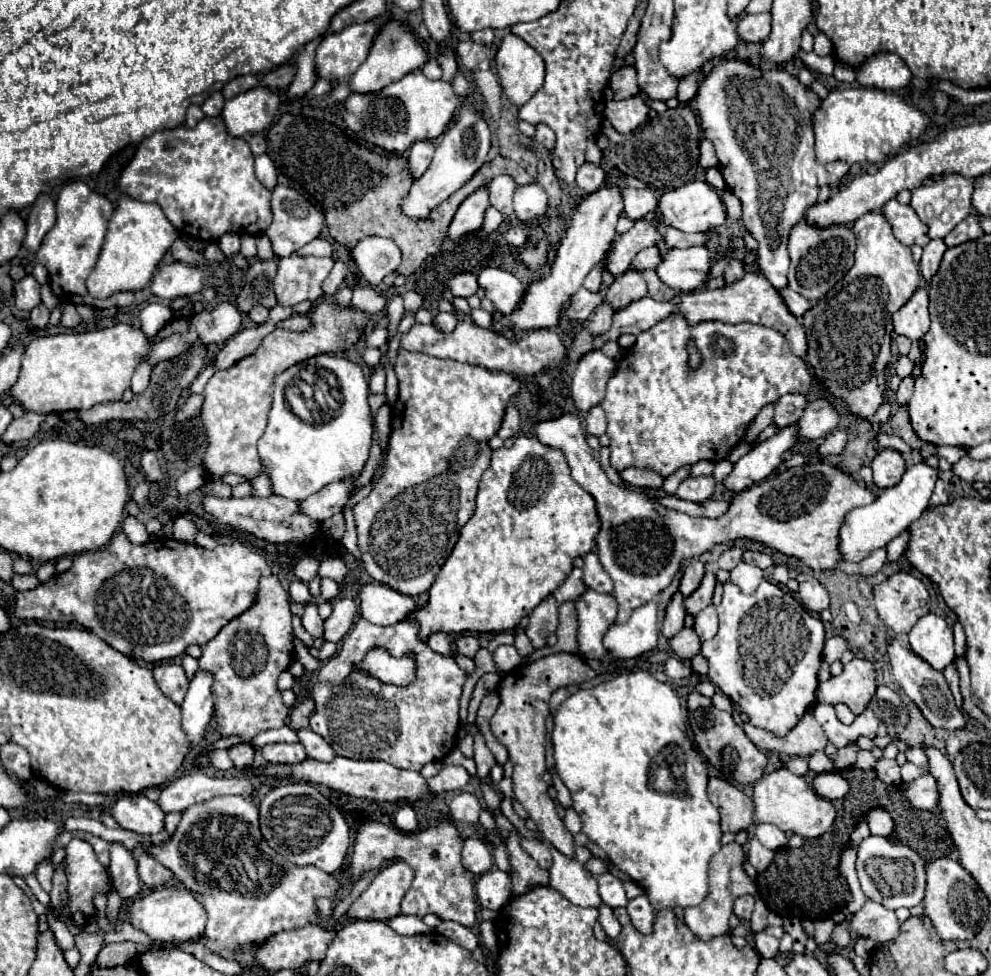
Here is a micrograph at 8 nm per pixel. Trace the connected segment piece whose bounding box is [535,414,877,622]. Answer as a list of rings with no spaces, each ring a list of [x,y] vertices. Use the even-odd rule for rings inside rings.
[[[563,414],[557,420],[541,422],[535,426],[535,432],[537,432],[537,438],[545,446],[557,448],[565,454],[567,464],[571,468],[571,476],[575,478],[575,482],[595,498],[597,514],[601,520],[601,530],[597,534],[597,552],[599,552],[601,564],[607,568],[607,574],[615,580],[615,598],[619,604],[617,622],[625,622],[629,618],[631,610],[651,602],[661,590],[665,590],[671,584],[673,576],[677,574],[681,560],[701,556],[713,544],[737,540],[743,536],[765,542],[771,548],[775,548],[787,556],[795,556],[803,564],[807,564],[811,570],[835,570],[843,562],[843,556],[839,556],[839,528],[843,526],[843,516],[847,516],[847,512],[851,512],[851,508],[859,508],[859,506],[865,506],[865,504],[871,504],[873,500],[877,500],[877,494],[869,486],[859,486],[859,482],[851,474],[841,472],[837,466],[831,466],[825,462],[815,462],[815,464],[789,468],[785,472],[769,476],[761,484],[747,488],[745,492],[741,492],[733,498],[731,508],[721,518],[715,518],[715,520],[713,518],[691,518],[687,514],[667,510],[665,506],[649,500],[649,496],[641,490],[619,488],[619,486],[611,484],[599,466],[599,454],[587,446],[585,434],[581,430],[581,420],[575,414]]]

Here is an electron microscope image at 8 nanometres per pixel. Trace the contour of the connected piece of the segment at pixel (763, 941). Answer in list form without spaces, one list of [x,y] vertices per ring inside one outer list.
[[[759,932],[759,934],[755,936],[755,948],[757,948],[757,952],[759,952],[763,958],[767,958],[767,948],[779,948],[779,944],[777,944],[775,938],[767,936],[765,932]]]

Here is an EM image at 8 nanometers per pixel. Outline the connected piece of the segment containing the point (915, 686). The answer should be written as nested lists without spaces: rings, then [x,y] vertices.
[[[893,640],[887,648],[889,660],[891,660],[891,668],[893,668],[893,676],[899,682],[899,686],[905,690],[905,694],[917,704],[917,708],[921,710],[921,714],[925,716],[925,720],[935,726],[935,728],[945,728],[945,730],[957,730],[965,724],[961,710],[955,706],[953,694],[943,678],[941,672],[933,670],[925,660],[921,660],[915,652],[911,652],[909,648],[905,648],[899,640]]]

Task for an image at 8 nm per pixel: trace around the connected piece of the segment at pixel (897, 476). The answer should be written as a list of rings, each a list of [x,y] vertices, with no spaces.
[[[883,448],[873,458],[871,470],[873,470],[873,482],[877,488],[891,488],[901,480],[905,472],[905,460],[897,450]]]

